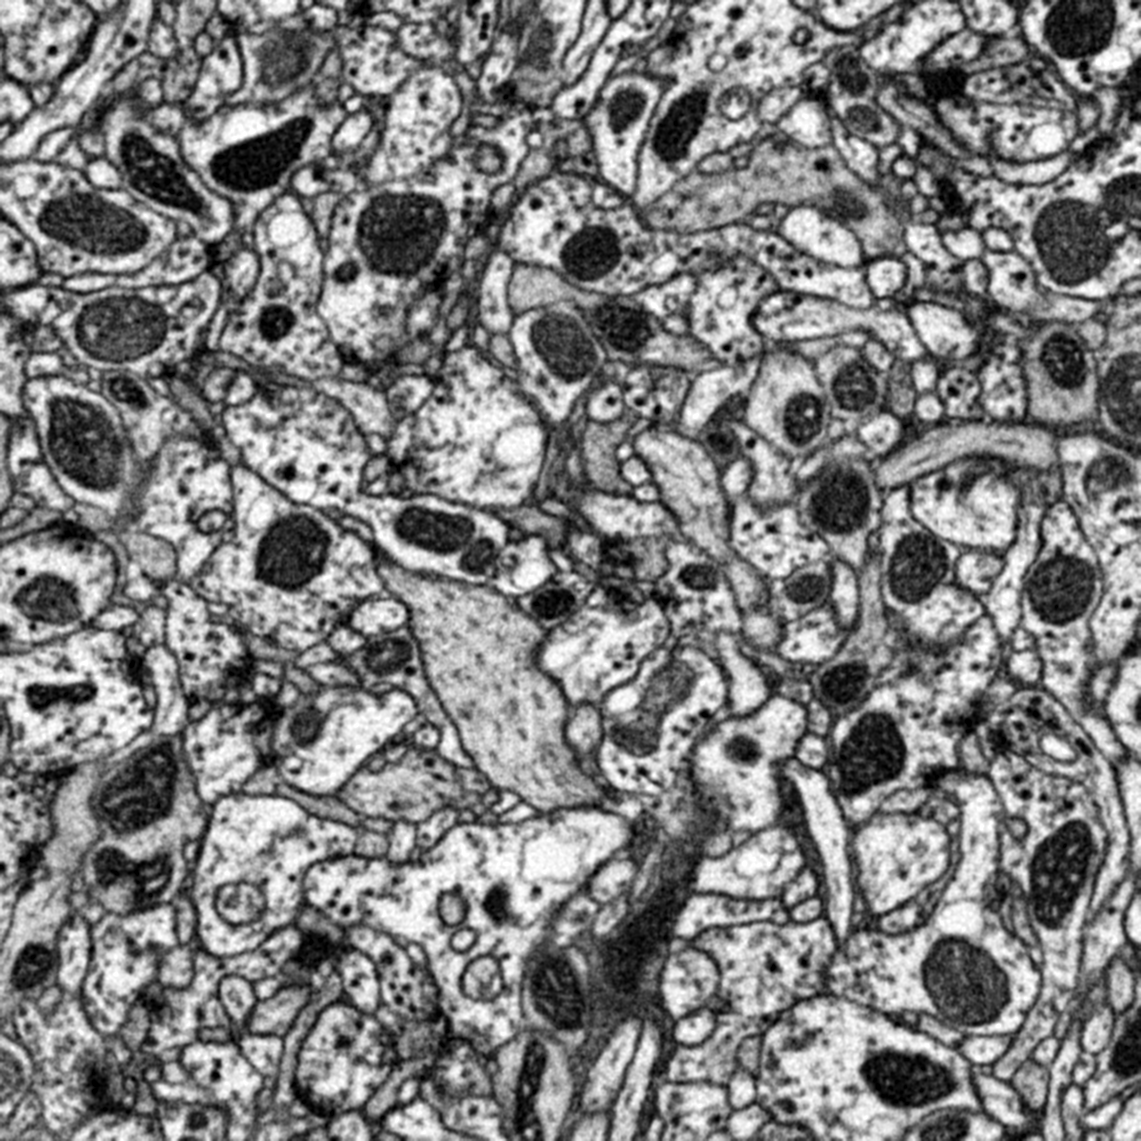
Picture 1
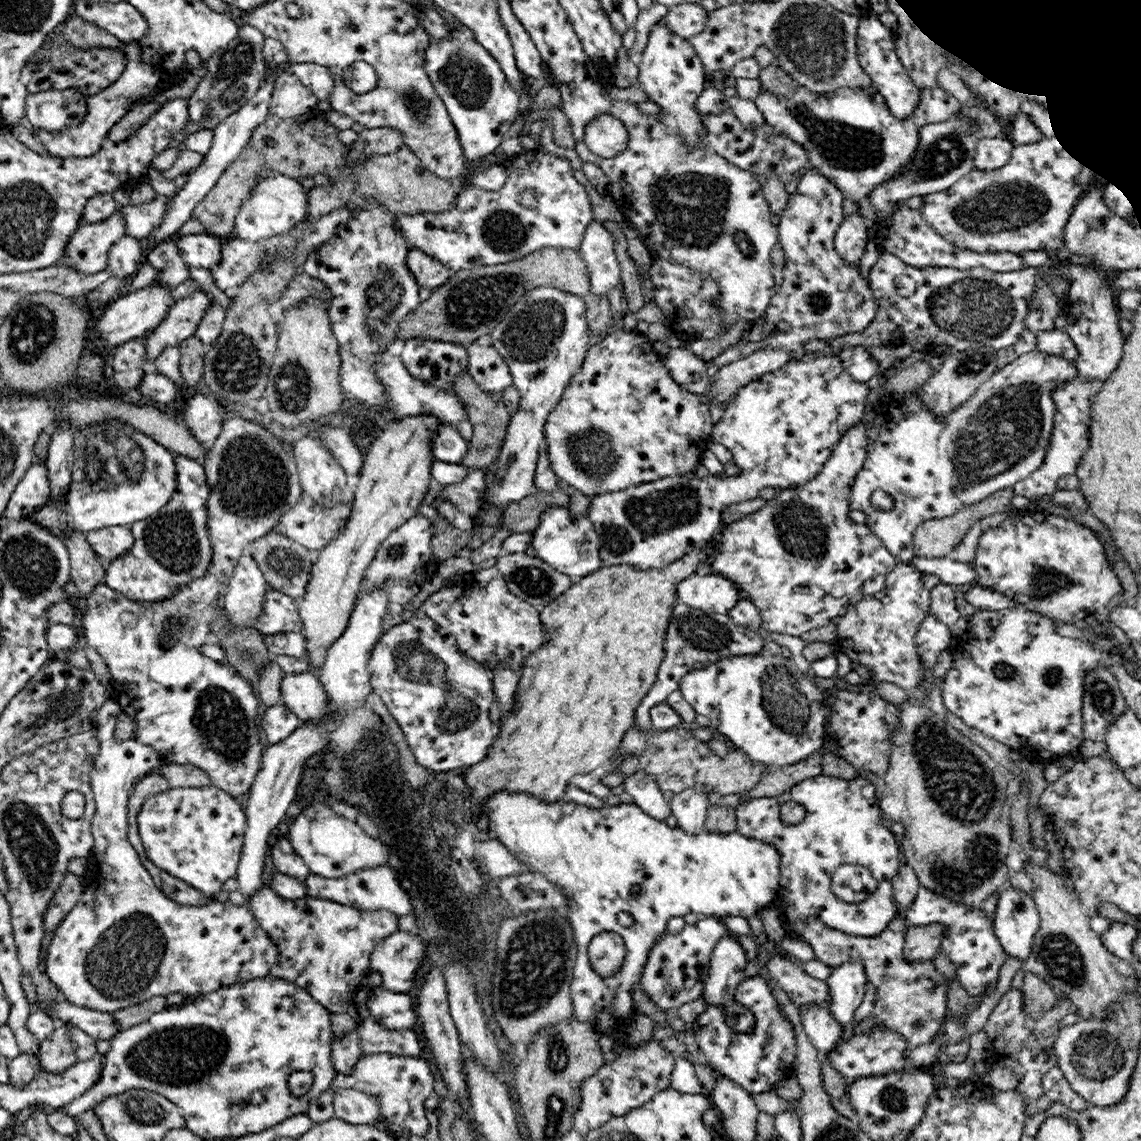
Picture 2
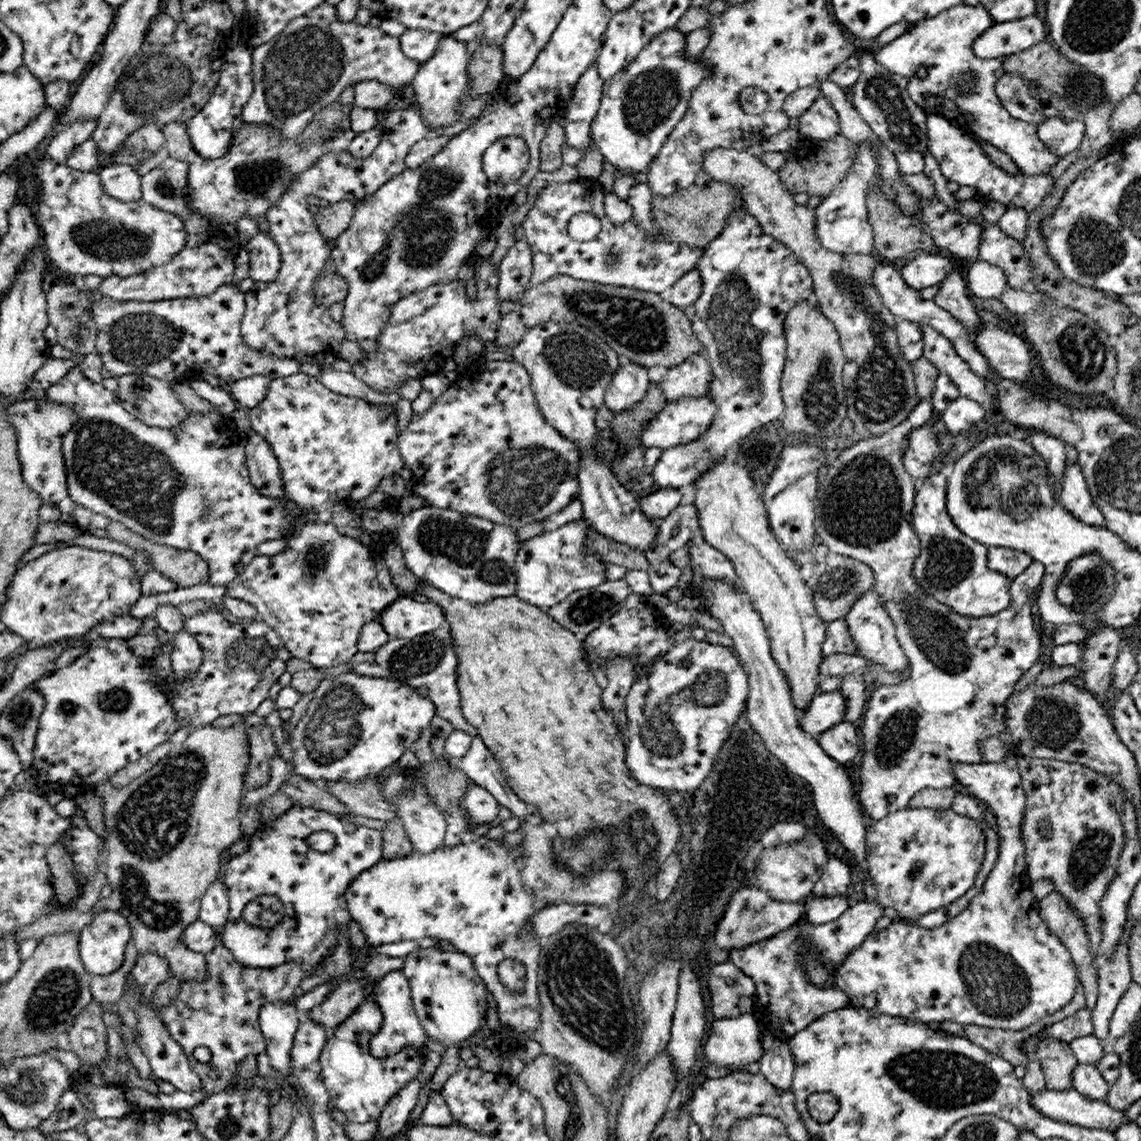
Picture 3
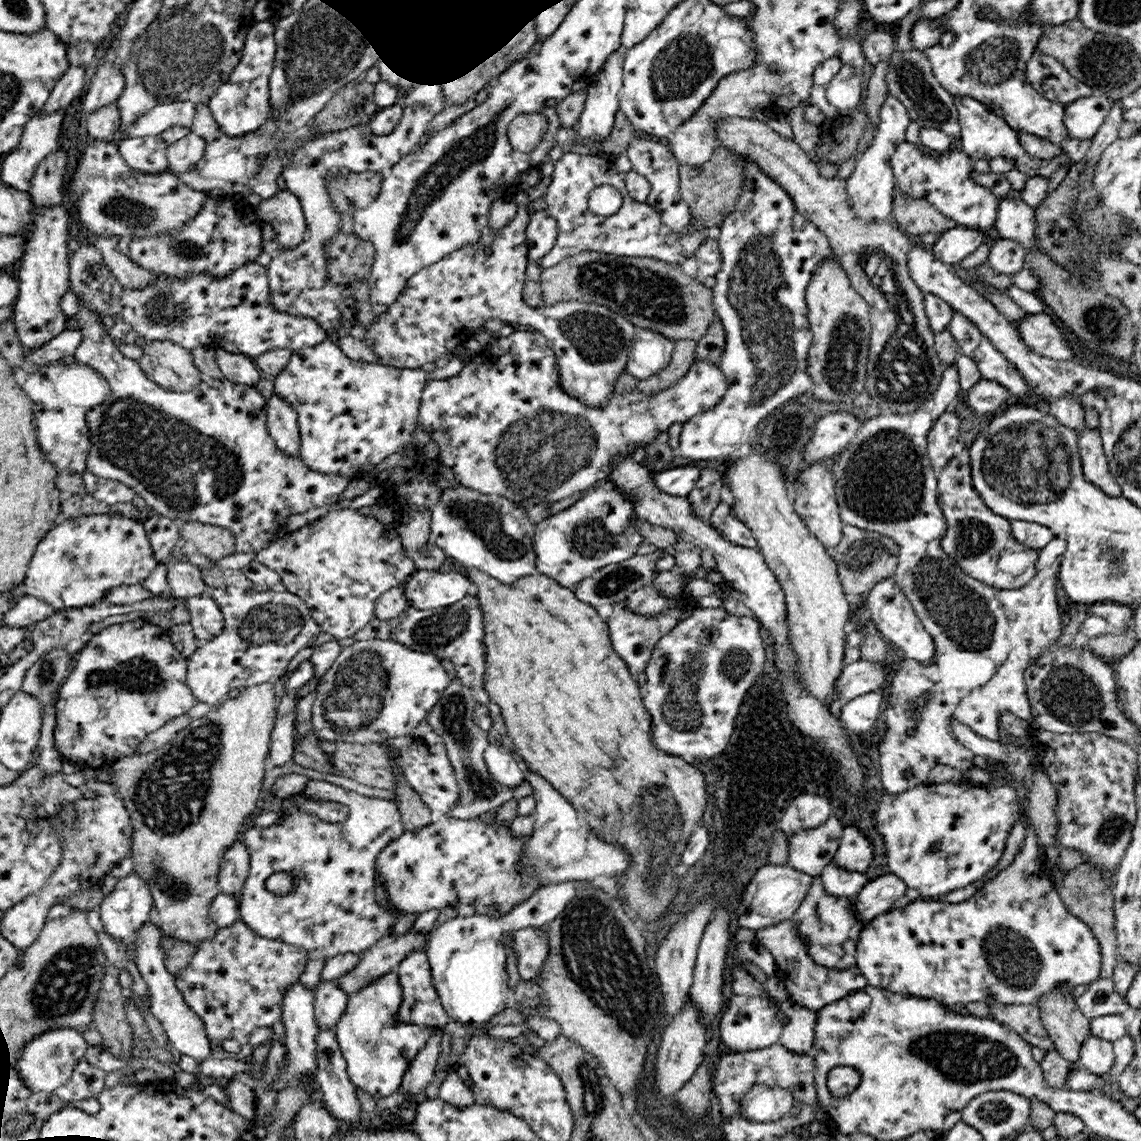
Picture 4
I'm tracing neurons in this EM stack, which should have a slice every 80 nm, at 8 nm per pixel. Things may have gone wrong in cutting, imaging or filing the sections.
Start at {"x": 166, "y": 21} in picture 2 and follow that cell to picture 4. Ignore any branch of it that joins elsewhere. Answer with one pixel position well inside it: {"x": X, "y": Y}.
{"x": 988, "y": 61}

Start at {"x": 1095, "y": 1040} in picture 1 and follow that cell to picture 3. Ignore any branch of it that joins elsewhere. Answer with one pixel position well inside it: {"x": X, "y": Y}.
{"x": 1125, "y": 1015}

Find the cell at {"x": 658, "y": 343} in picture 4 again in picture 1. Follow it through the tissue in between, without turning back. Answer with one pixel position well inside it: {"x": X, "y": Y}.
{"x": 607, "y": 405}

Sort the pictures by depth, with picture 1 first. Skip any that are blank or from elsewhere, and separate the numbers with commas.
1, 2, 3, 4

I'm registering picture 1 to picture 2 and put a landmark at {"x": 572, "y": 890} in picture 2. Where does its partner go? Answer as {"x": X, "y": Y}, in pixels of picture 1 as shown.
{"x": 517, "y": 911}

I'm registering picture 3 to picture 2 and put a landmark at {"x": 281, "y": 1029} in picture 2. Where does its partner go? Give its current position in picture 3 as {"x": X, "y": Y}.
{"x": 840, "y": 1053}

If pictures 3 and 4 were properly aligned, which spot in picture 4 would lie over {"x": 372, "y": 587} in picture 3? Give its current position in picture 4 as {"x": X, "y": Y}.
{"x": 394, "y": 559}

